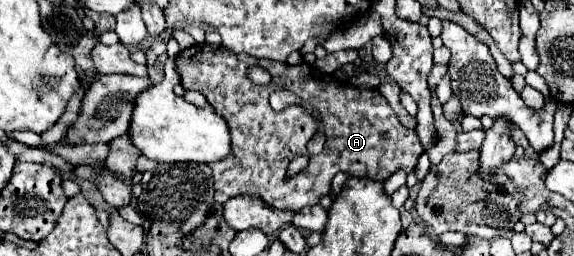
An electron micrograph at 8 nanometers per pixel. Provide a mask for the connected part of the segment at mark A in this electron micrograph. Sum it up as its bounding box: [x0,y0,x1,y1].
[175,43,423,211]

